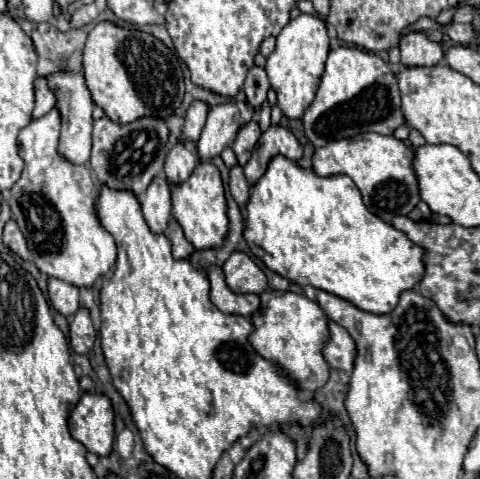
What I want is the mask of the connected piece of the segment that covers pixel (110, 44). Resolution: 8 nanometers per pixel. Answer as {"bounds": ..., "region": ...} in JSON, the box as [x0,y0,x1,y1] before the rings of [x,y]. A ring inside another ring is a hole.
{"bounds":[82,21,184,125],"region":[[[108,21],[98,23],[88,33],[82,67],[94,105],[102,107],[106,117],[120,125],[144,115],[156,115],[156,119],[166,121],[176,113],[184,97],[184,77],[178,57],[150,33],[130,31]]]}

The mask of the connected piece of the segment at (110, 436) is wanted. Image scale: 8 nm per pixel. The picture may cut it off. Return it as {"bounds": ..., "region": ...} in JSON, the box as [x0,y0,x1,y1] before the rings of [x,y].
{"bounds":[68,393,114,457],"region":[[[82,393],[68,419],[70,433],[86,451],[106,457],[114,443],[114,411],[110,399],[100,393]]]}

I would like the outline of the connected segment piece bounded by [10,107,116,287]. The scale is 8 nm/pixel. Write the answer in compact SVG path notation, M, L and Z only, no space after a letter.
M54 107L20 131L18 147L26 165L22 177L10 189L10 209L28 241L34 263L42 273L76 287L94 287L112 273L116 243L96 215L100 183L96 185L96 179L86 165L68 163L58 155L60 123L60 111Z

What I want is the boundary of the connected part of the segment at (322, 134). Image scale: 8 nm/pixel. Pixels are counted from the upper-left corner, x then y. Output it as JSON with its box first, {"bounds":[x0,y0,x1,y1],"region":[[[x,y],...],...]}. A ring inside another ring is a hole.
{"bounds":[302,47,406,147],"region":[[[356,47],[332,49],[316,97],[306,109],[302,121],[306,137],[314,147],[324,147],[324,143],[332,139],[350,139],[370,131],[380,135],[392,135],[394,129],[406,123],[400,107],[396,75],[374,53]]]}

